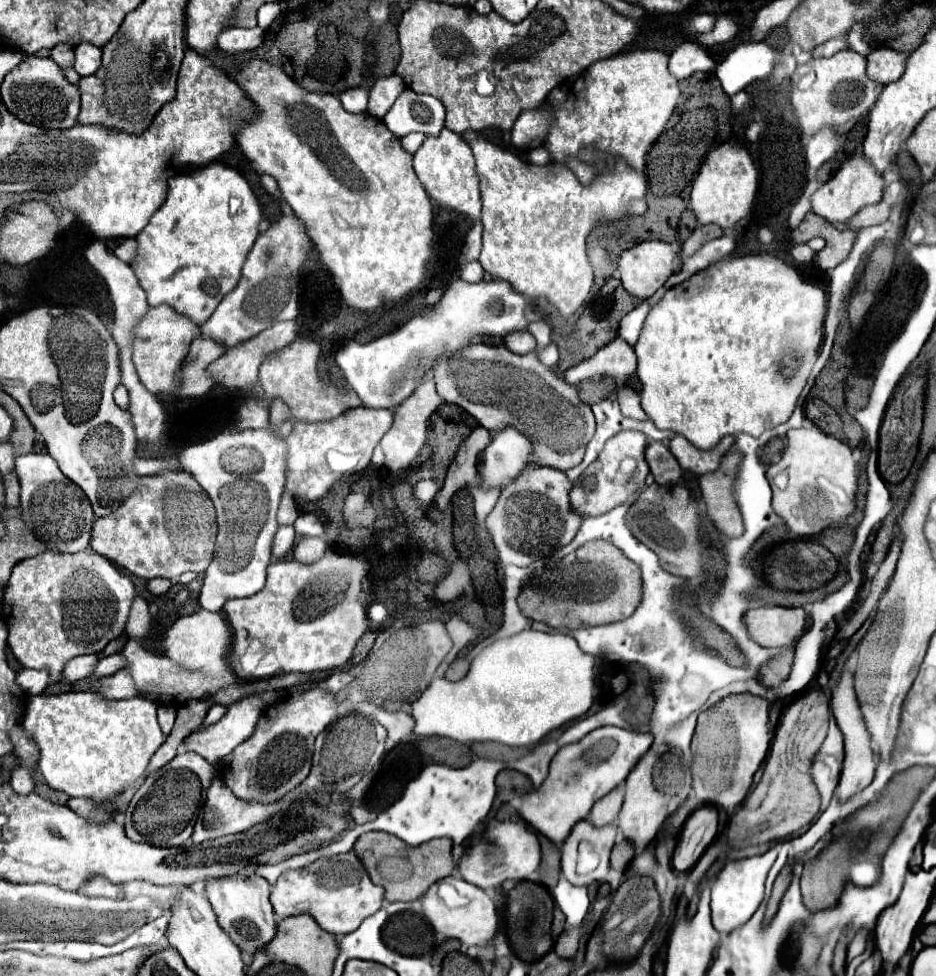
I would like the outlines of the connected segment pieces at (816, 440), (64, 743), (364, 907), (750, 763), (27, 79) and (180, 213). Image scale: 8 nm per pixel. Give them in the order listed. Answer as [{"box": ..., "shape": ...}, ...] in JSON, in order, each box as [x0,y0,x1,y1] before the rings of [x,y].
[{"box":[767,426,857,536],"shape":[[[817,426],[795,428],[785,434],[787,444],[781,454],[781,460],[767,468],[767,480],[773,490],[773,510],[787,524],[789,532],[795,536],[813,536],[821,530],[833,526],[841,518],[849,516],[855,510],[855,492],[857,492],[857,464],[853,460],[851,448],[841,440],[827,436]]]},{"box":[23,692,165,802],"shape":[[[63,692],[51,696],[39,694],[29,698],[23,726],[33,734],[41,748],[39,770],[45,782],[69,796],[91,798],[95,802],[111,800],[123,792],[135,792],[139,786],[137,782],[147,772],[151,756],[165,740],[157,724],[157,704],[143,696],[135,696],[131,700],[109,700],[97,692]]]},{"box":[271,852,383,936],"shape":[[[353,852],[337,854],[331,858],[319,858],[305,868],[287,870],[279,876],[271,888],[271,906],[279,918],[309,914],[329,934],[343,936],[355,930],[363,918],[375,914],[383,902],[383,888],[375,886],[363,864]]]},{"box":[691,692,771,808],"shape":[[[751,692],[725,696],[701,712],[691,740],[691,776],[699,804],[707,802],[723,808],[739,806],[753,784],[753,774],[767,756],[771,736],[769,702]]]},{"box":[1,54,79,128],"shape":[[[27,54],[23,62],[11,70],[1,84],[1,98],[7,110],[19,120],[41,128],[73,128],[79,114],[79,88],[67,82],[63,70],[51,58]]]},{"box":[131,162,263,326],"shape":[[[213,162],[193,174],[171,178],[165,204],[151,216],[145,230],[135,238],[139,246],[133,258],[135,266],[131,268],[147,294],[149,306],[167,304],[175,312],[191,318],[191,322],[195,322],[197,326],[207,322],[223,296],[237,286],[241,278],[241,266],[255,238],[259,236],[261,220],[263,214],[259,202],[251,192],[247,180],[229,166]]]}]

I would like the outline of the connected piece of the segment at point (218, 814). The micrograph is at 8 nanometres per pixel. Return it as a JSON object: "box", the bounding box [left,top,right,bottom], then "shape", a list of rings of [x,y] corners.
{"box":[191,782,271,844],"shape":[[[219,782],[209,788],[205,800],[207,806],[203,806],[203,820],[195,826],[191,836],[193,844],[239,834],[271,818],[271,804],[263,806],[259,802],[243,802],[241,798],[235,798],[235,794],[227,794]]]}

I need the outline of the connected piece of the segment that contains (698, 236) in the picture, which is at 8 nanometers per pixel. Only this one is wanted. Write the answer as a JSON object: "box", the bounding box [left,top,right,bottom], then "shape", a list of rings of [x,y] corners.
{"box":[681,224,723,258],"shape":[[[715,224],[697,226],[697,228],[693,230],[693,234],[683,242],[681,256],[683,256],[683,258],[693,256],[705,242],[709,242],[709,240],[713,240],[713,238],[719,238],[719,236],[723,236],[723,230],[721,230],[719,226],[715,226]]]}

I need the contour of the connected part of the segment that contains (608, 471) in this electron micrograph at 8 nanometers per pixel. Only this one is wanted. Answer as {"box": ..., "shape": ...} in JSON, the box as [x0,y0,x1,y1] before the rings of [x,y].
{"box":[569,430,649,516],"shape":[[[623,430],[611,440],[607,440],[597,460],[581,474],[579,482],[575,482],[571,488],[569,498],[573,510],[583,516],[601,516],[611,508],[625,504],[627,500],[633,498],[633,494],[643,490],[645,478],[649,474],[649,466],[643,456],[645,446],[647,446],[647,438],[635,430]]]}

